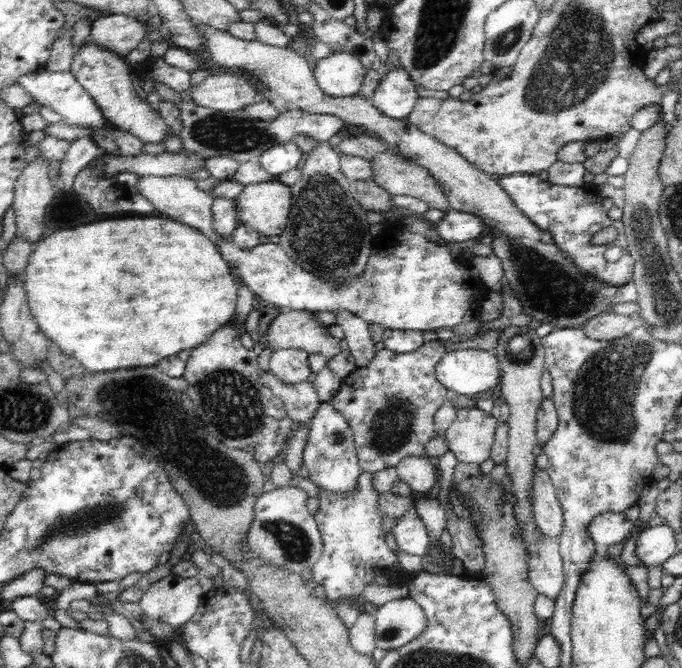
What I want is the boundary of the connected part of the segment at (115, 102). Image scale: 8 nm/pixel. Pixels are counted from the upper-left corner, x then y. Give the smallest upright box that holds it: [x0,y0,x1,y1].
[69,36,172,144]

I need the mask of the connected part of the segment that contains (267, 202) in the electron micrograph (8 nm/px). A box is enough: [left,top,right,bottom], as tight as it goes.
[235,179,292,237]

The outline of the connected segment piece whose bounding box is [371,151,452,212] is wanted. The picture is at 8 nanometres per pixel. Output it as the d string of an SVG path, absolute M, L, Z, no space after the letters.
M380 151L371 160L373 181L391 196L414 196L427 203L428 207L448 212L449 202L444 191L437 185L436 179L423 166L392 153L392 151Z

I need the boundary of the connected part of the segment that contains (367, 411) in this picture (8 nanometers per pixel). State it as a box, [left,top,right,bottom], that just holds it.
[332,340,452,476]

